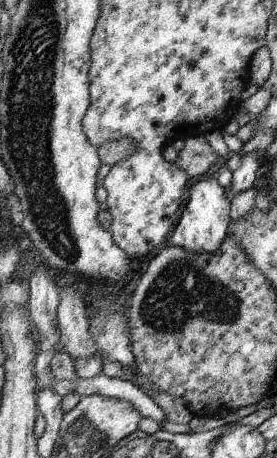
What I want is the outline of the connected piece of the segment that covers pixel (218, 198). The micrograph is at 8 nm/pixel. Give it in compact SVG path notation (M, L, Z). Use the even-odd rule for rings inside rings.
M214 176L202 180L198 178L191 187L187 207L180 218L179 226L172 232L169 244L196 253L216 253L225 240L224 236L230 234L228 224L230 224L230 200L226 196L226 190L218 184Z

